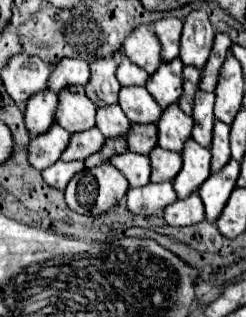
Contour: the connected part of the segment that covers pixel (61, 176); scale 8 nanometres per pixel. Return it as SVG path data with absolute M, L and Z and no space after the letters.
M58 161L54 163L52 167L44 169L42 171L42 177L44 181L50 185L50 187L56 187L60 191L64 191L64 187L68 185L68 181L72 179L72 175L76 175L78 171L84 169L84 163L82 161L72 161L72 163L66 163L66 161Z

